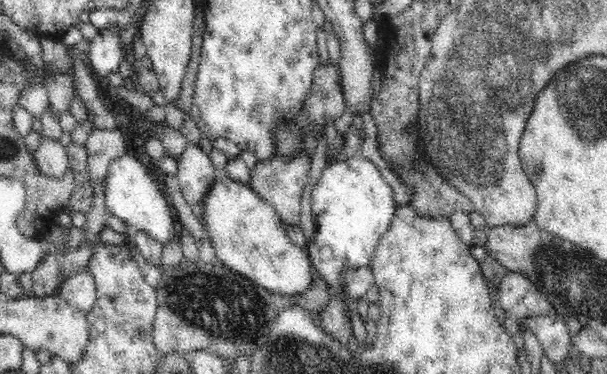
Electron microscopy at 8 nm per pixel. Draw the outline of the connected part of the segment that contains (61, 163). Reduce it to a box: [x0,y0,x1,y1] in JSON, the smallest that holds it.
[29,137,70,178]

